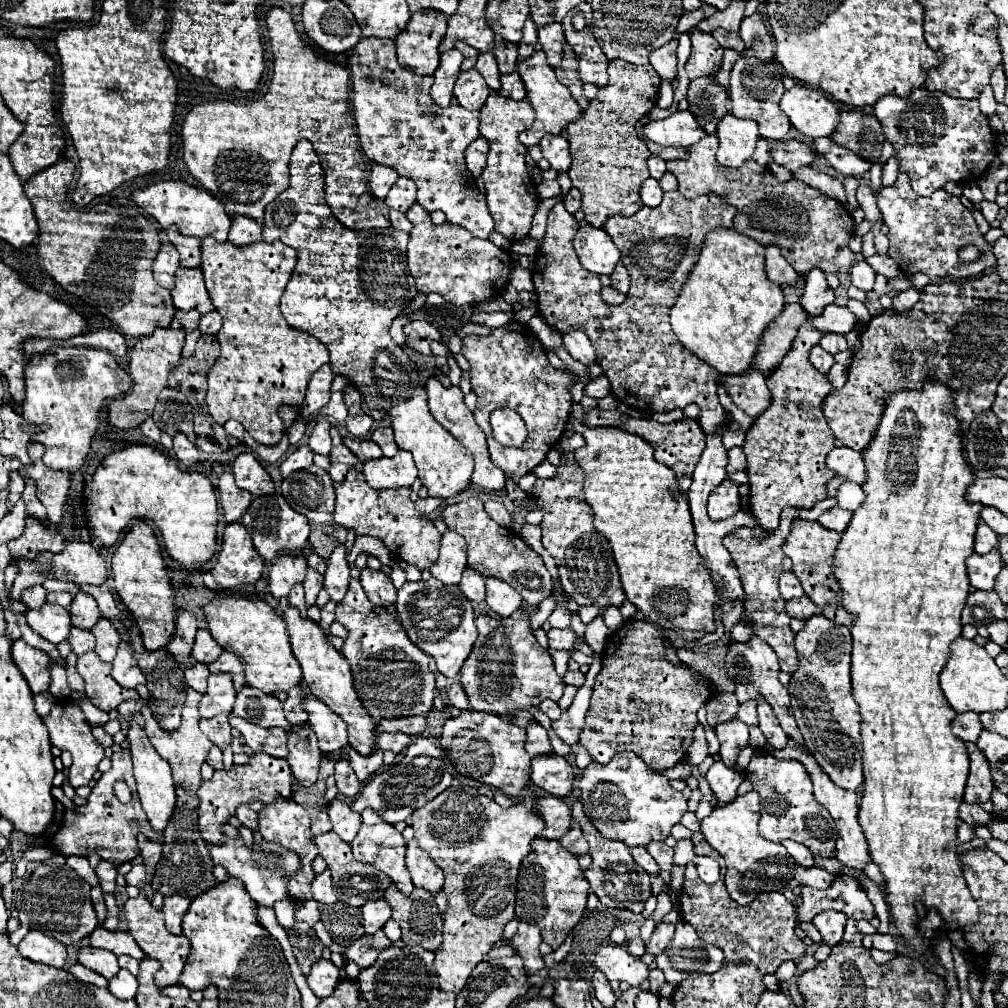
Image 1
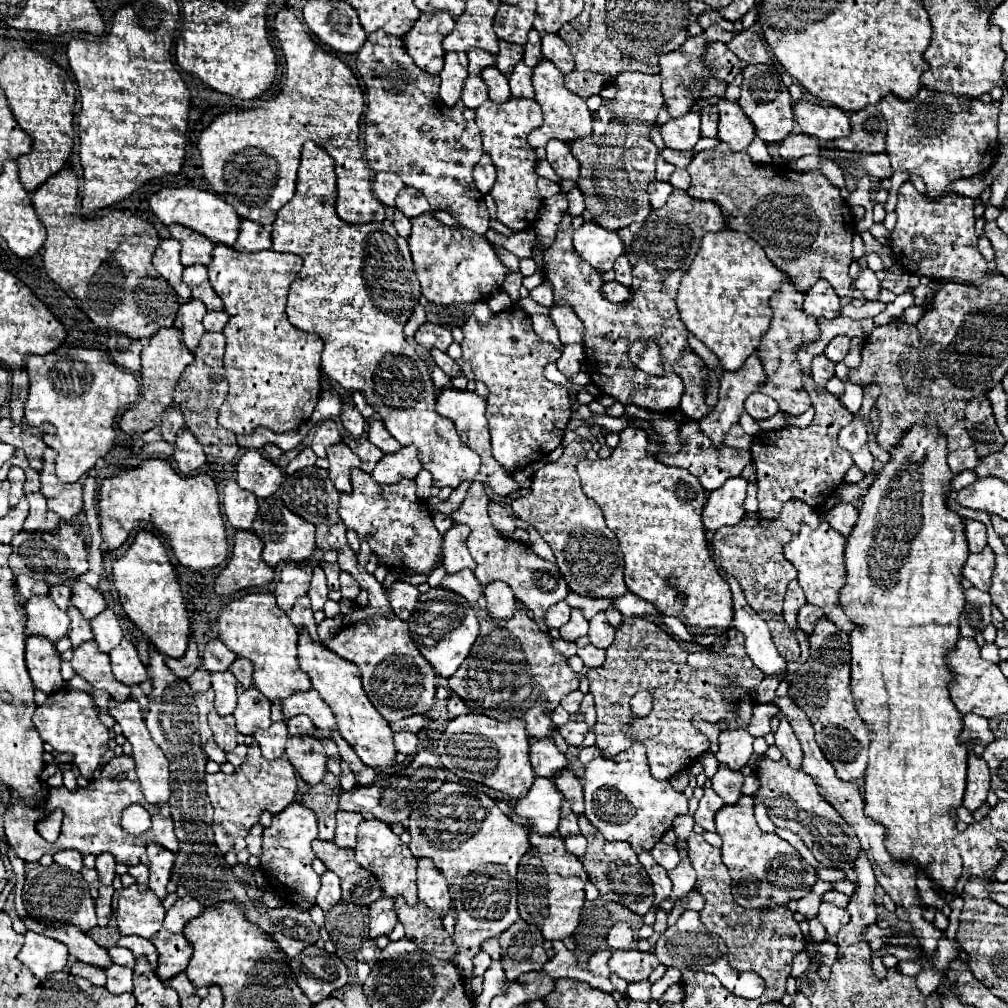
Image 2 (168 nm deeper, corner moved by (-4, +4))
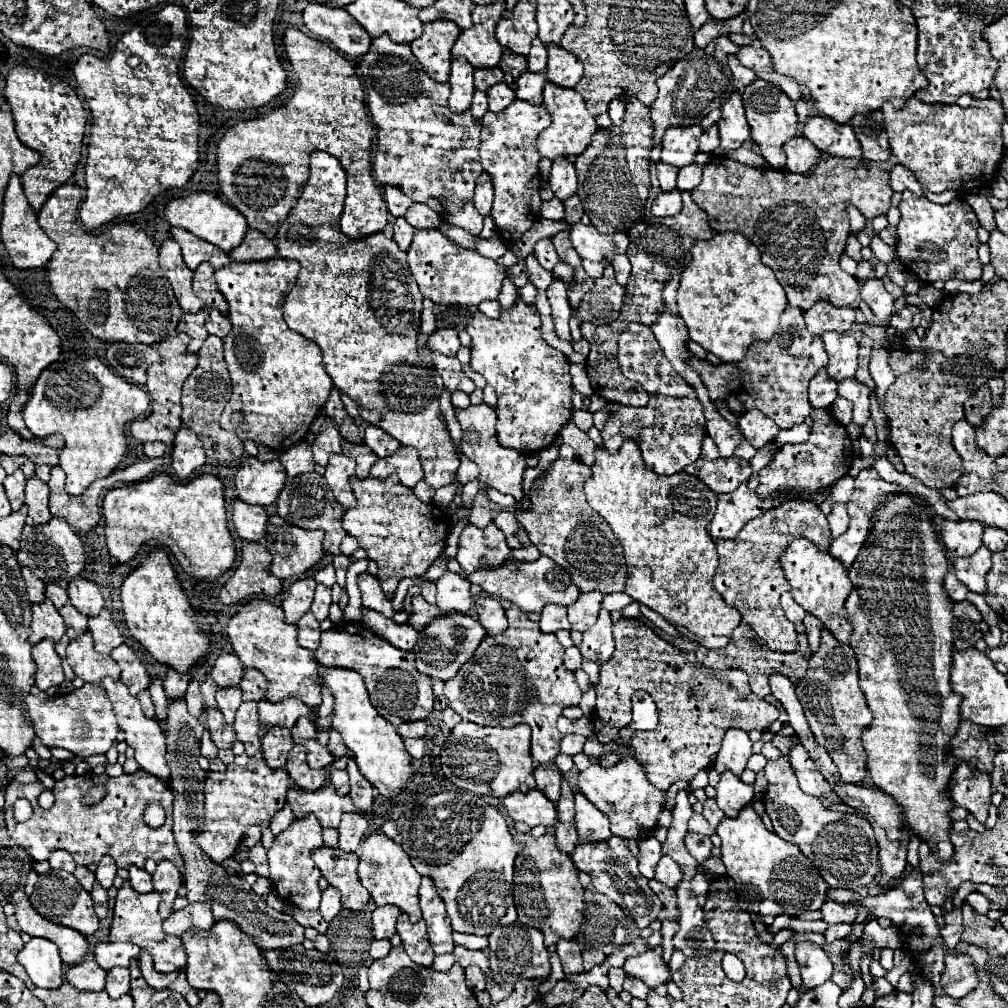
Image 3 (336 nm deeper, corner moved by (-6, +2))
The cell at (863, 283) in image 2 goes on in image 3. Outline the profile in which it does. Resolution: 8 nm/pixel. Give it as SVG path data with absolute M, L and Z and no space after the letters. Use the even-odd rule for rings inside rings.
M870 278L870 280L862 282L860 296L868 304L868 308L880 318L882 324L888 324L890 318L896 314L894 296L886 292L886 288L884 288L884 284L880 280Z

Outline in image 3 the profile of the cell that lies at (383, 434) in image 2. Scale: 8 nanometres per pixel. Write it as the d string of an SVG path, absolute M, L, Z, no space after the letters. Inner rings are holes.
M368 426L368 428L364 430L364 444L366 444L378 458L386 458L386 456L394 454L394 452L400 448L398 440L390 438L390 434L386 434L384 430L380 430L380 428L376 428L376 426Z

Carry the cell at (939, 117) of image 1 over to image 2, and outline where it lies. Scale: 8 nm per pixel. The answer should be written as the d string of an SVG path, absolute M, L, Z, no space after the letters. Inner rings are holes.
M920 88L912 100L900 100L894 94L888 94L880 102L882 116L886 120L886 154L890 156L892 168L900 172L916 174L926 184L926 194L930 198L938 198L944 188L958 180L970 178L976 174L986 174L998 156L998 110L992 104L984 104L982 100L970 100L970 108L964 110L960 98L954 94L942 94L928 88Z

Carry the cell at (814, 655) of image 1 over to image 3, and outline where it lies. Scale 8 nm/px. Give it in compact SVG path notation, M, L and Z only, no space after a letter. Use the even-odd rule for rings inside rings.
M824 628L818 654L810 658L810 668L806 672L806 678L796 688L796 694L804 706L804 716L814 732L816 742L830 752L830 758L840 770L840 778L852 784L864 782L868 768L866 752L862 746L862 730L870 726L872 712L858 686L858 664L854 650L836 642L830 630Z

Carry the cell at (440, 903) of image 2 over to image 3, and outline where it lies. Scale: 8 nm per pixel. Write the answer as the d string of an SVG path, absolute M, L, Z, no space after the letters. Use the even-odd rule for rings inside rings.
M422 878L420 884L420 910L422 910L422 920L428 926L428 940L432 944L434 954L444 954L450 952L452 948L452 926L450 918L446 914L444 902L438 898L438 892L434 890L434 882L430 878Z

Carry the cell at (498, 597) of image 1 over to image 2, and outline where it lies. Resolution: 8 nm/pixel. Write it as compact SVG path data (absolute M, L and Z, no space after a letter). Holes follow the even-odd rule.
M502 580L490 582L488 586L484 586L484 596L486 596L488 612L492 618L502 618L502 620L512 618L518 600L506 582Z

